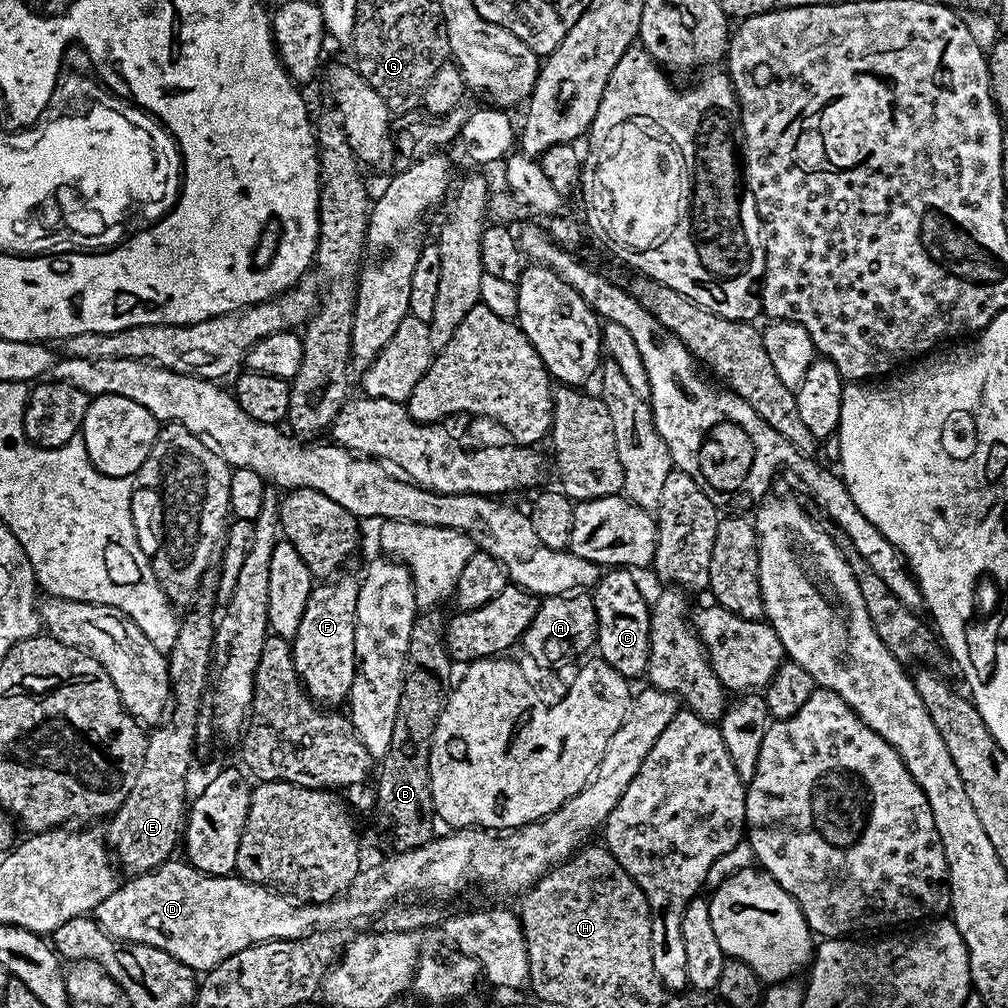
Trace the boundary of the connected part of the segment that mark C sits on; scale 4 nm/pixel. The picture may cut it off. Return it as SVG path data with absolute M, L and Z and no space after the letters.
M613 567L600 577L600 583L591 593L596 611L595 651L618 674L625 678L643 677L648 671L650 654L650 604L640 593L636 580L627 568Z

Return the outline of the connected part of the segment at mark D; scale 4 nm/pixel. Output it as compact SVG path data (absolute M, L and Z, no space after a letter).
M167 860L153 872L141 872L128 878L132 880L125 879L114 890L114 894L106 898L106 902L96 907L95 919L100 921L101 926L114 939L166 950L166 954L170 954L197 974L210 971L226 958L238 954L238 950L246 950L246 946L254 946L267 940L297 940L308 936L308 928L312 928L312 924L324 924L324 920L328 920L328 912L324 912L319 904L297 902L279 892L273 892L271 888L251 884L249 880L236 874L207 876L206 873L199 872L193 864L180 860Z

